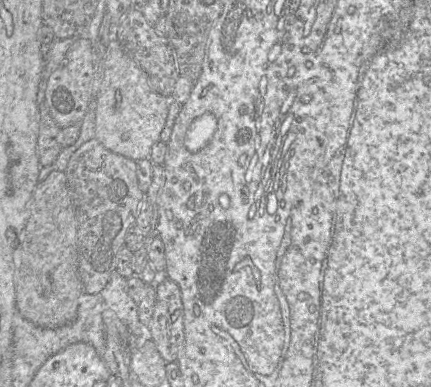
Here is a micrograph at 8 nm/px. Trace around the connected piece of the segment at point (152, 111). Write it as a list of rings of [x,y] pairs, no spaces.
[[[118,39],[108,45],[104,58],[103,78],[96,100],[95,138],[112,152],[133,160],[149,158],[152,146],[160,141],[168,116],[169,99],[150,84],[146,73],[128,54]]]

